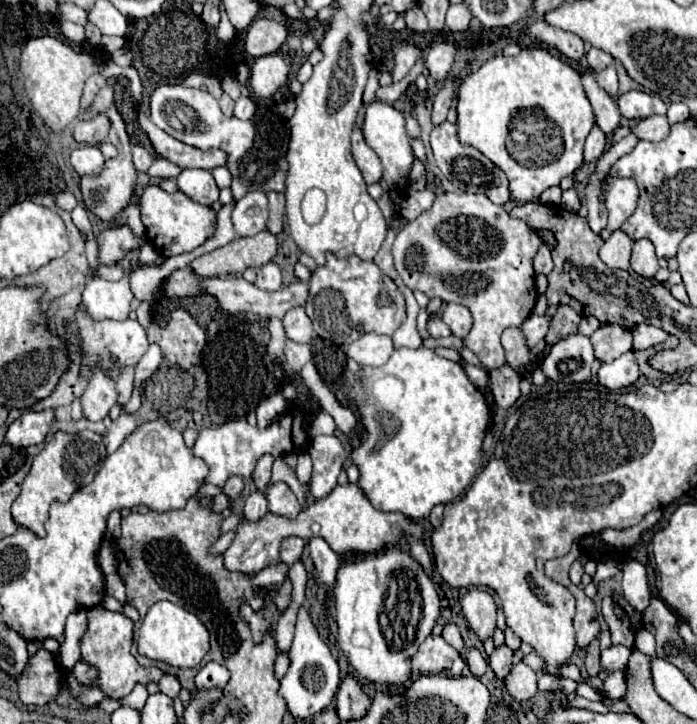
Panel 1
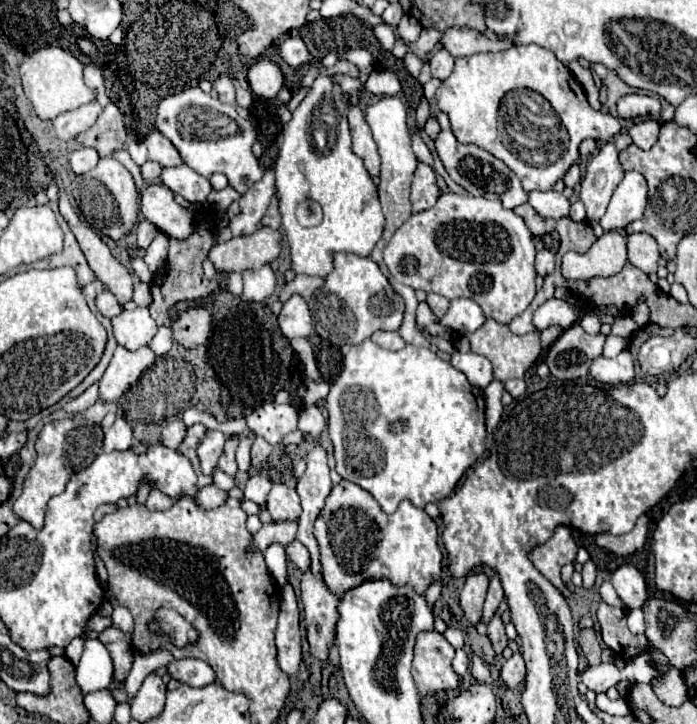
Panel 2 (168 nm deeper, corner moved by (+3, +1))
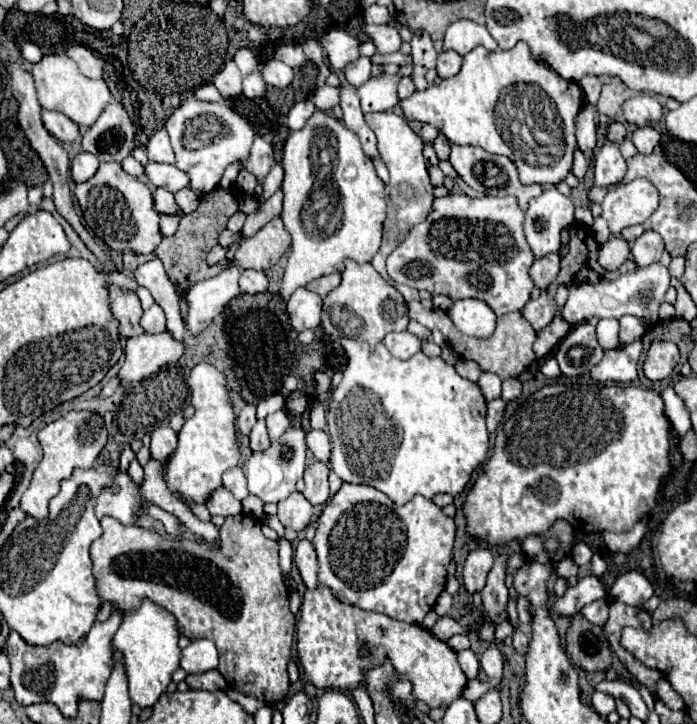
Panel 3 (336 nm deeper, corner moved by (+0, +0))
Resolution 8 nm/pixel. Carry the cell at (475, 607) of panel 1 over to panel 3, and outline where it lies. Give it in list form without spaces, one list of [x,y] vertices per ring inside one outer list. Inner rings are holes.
[[[474,550],[468,554],[468,560],[464,564],[464,588],[468,594],[482,592],[484,580],[488,572],[492,570],[494,556],[490,550]]]

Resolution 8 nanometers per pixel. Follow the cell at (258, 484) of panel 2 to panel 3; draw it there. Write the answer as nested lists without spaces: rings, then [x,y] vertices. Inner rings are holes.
[[[290,428],[278,442],[274,442],[264,452],[254,452],[246,462],[246,478],[250,494],[258,496],[262,502],[280,502],[290,492],[294,492],[296,480],[302,476],[306,466],[306,442],[302,428]]]

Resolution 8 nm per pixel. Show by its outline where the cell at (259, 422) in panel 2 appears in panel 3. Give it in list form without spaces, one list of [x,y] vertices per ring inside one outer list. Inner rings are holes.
[[[278,410],[274,414],[266,416],[266,428],[268,428],[268,436],[272,442],[276,442],[288,428],[290,428],[290,418],[286,410]]]

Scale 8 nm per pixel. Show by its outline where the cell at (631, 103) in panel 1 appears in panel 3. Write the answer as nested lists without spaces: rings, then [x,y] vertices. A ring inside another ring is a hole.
[[[644,94],[624,102],[624,118],[632,126],[646,126],[662,118],[662,106],[656,98]]]

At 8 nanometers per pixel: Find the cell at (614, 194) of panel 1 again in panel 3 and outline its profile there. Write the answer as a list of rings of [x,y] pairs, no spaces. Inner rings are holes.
[[[636,178],[628,184],[618,184],[602,202],[602,218],[608,222],[614,236],[622,228],[642,224],[658,208],[658,192],[650,180]]]

